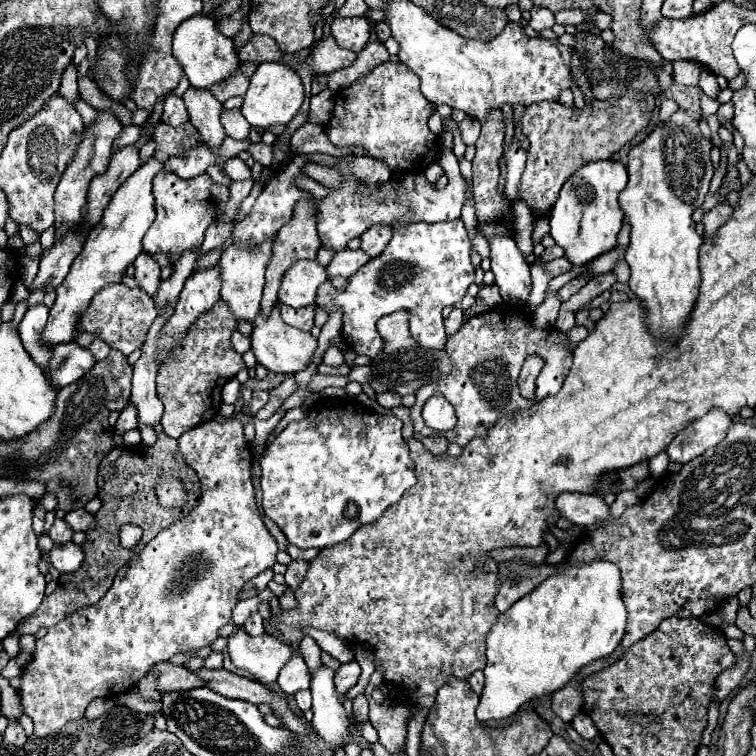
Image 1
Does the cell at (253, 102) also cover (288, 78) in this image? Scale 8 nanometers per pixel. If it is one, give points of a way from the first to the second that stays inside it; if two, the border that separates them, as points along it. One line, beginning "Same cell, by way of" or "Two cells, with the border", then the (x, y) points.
Same cell, by way of (257, 99)

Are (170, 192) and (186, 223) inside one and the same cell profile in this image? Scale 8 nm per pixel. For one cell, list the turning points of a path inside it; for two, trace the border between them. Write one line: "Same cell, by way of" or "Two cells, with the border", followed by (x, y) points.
Same cell, by way of (172, 200)

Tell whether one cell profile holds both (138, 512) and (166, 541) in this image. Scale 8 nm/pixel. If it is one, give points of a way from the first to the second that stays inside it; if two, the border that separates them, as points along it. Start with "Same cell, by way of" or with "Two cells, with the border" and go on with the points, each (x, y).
Two cells, with the border (142, 551), (158, 533), (161, 533), (164, 529), (170, 527), (172, 523), (188, 515), (194, 507), (197, 507), (200, 498)

